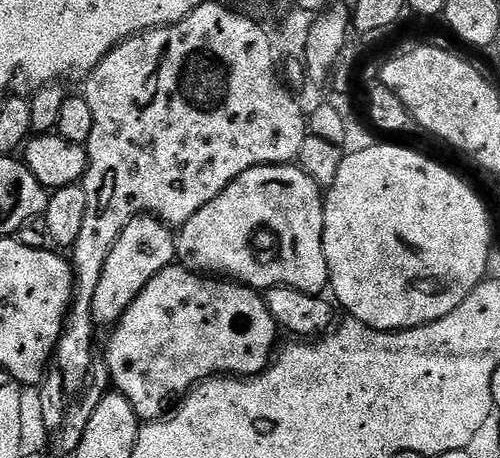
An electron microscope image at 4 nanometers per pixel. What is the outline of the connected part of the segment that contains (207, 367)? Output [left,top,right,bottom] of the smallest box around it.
[102,266,278,422]

